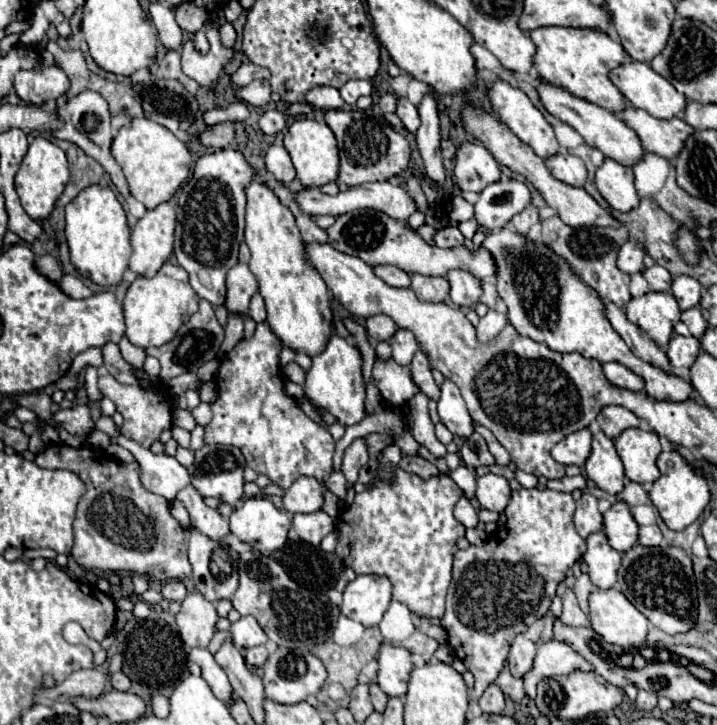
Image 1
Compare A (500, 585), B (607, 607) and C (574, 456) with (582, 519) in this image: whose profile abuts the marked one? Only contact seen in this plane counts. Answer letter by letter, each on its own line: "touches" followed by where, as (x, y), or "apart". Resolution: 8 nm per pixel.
A: touches (573, 523)
B: apart
C: apart

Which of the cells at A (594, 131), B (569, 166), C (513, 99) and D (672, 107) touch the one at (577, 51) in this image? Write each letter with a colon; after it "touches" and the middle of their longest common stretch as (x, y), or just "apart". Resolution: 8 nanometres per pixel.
A: touches (578, 95)
B: apart
C: apart
D: touches (613, 83)

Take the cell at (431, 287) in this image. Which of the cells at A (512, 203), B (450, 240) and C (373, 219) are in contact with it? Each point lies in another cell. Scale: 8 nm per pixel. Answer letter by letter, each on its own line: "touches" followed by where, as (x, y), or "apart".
A: apart
B: apart
C: touches (428, 275)

